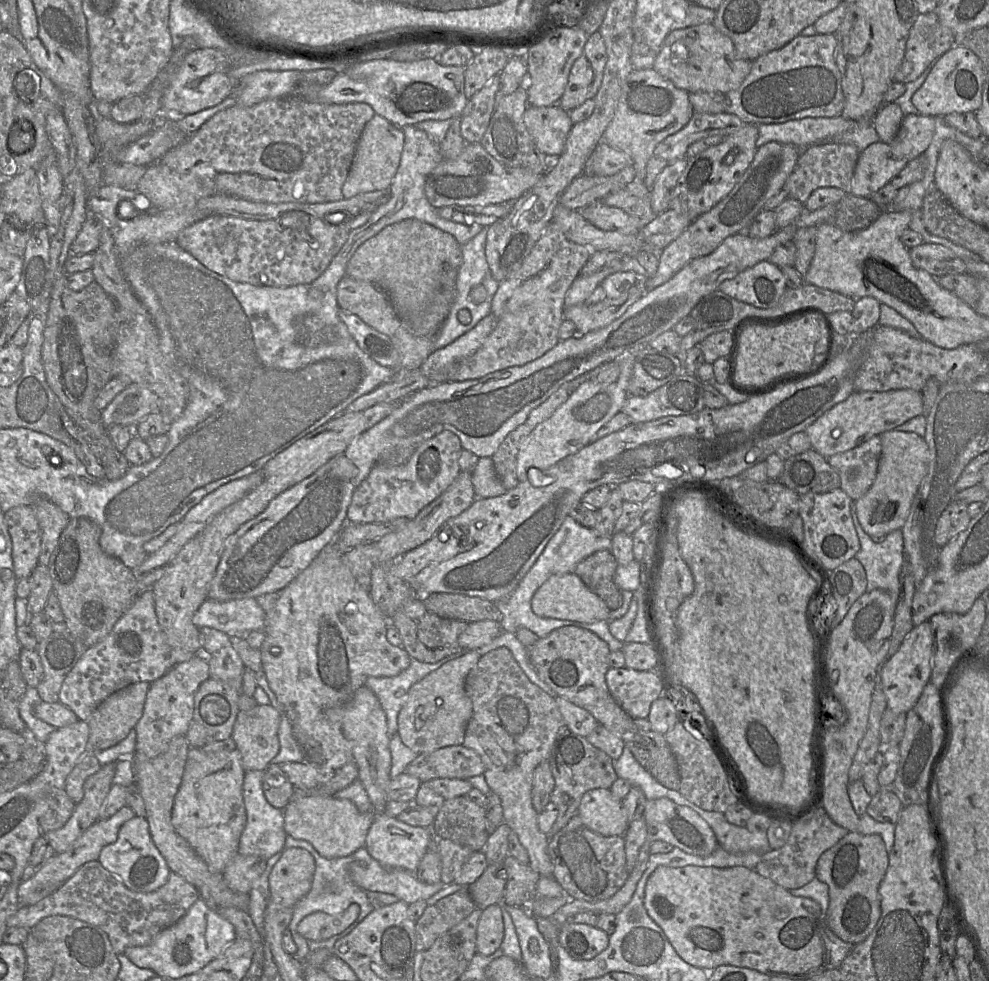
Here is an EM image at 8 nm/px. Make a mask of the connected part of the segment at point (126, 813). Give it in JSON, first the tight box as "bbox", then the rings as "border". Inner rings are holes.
{"bbox":[18,805,135,906],"border":[[[125,805],[110,818],[97,820],[66,851],[53,856],[34,876],[21,883],[18,890],[20,906],[39,902],[62,886],[82,865],[98,860],[101,850],[117,840],[121,826],[135,816],[135,812]]]}

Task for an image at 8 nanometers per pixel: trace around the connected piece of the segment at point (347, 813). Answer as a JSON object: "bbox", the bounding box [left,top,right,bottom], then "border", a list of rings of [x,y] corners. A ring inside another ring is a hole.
{"bbox":[283,792,375,859],"border":[[[298,792],[283,813],[287,836],[309,842],[321,856],[329,859],[350,856],[364,847],[375,817],[373,811],[360,812],[356,805],[346,798]]]}

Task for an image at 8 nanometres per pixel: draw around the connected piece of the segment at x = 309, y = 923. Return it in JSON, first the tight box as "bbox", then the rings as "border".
{"bbox":[297,904,360,941],"border":[[[351,904],[344,912],[338,915],[315,912],[301,920],[297,931],[308,941],[327,940],[348,928],[359,913],[360,907],[357,904]]]}

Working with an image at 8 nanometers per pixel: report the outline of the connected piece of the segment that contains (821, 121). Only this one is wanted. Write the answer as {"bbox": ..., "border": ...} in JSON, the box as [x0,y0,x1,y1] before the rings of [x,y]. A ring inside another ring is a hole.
{"bbox":[756,117,880,152],"border":[[[806,117],[798,120],[791,120],[778,124],[760,124],[758,127],[758,138],[756,146],[769,142],[779,142],[781,144],[792,144],[799,149],[804,149],[810,145],[822,142],[843,142],[854,145],[859,152],[863,151],[868,145],[880,141],[880,137],[874,129],[871,121],[853,121],[838,117]]]}

